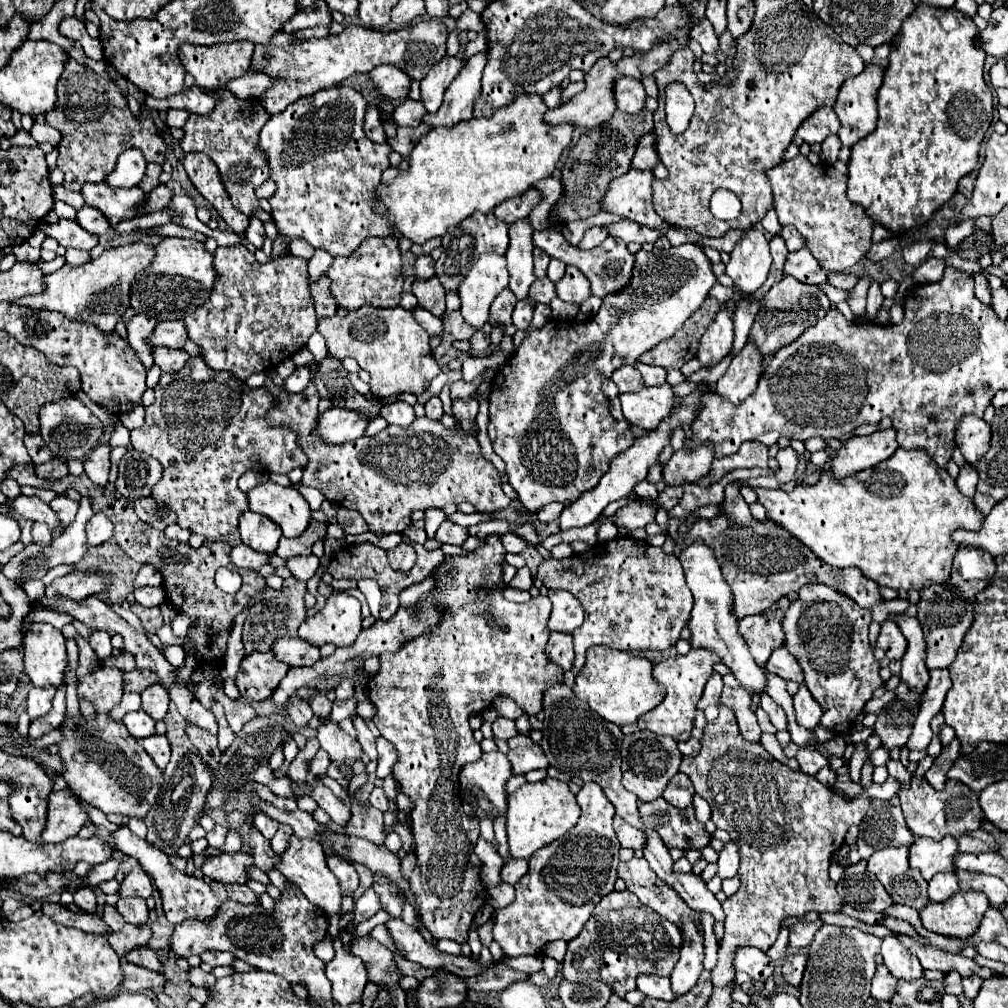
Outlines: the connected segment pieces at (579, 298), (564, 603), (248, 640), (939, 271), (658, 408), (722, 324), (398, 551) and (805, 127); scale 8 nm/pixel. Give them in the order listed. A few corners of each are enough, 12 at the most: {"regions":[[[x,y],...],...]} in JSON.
{"regions":[[[567,265],[557,281],[557,297],[581,305],[589,297],[589,279]],[[549,591],[549,629],[573,633],[583,607],[569,591]],[[287,577],[277,599],[253,605],[245,655],[295,637],[305,619],[305,581]],[[937,257],[921,263],[911,279],[937,283],[943,277],[945,263]],[[667,383],[621,393],[631,425],[653,431],[673,407]],[[727,303],[701,337],[703,367],[719,363],[733,345],[733,319]],[[412,546],[387,555],[395,571],[409,571],[416,561]],[[831,107],[817,109],[801,123],[805,143],[823,143],[841,125]]]}

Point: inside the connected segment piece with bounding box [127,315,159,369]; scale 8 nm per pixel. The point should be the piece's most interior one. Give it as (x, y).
(140, 326)

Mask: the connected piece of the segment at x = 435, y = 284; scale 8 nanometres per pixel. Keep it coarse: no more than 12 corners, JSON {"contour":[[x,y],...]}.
{"contour":[[437,277],[415,281],[411,291],[421,309],[445,313],[445,291]]}

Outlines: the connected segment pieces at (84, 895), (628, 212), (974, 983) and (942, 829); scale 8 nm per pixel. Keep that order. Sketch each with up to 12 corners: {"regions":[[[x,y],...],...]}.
{"regions":[[[79,887],[75,905],[93,913],[97,909],[95,893],[91,887]],[[627,171],[603,199],[607,211],[653,229],[651,171]],[[975,975],[963,979],[963,995],[975,999],[983,979]],[[913,777],[901,793],[917,837],[959,839],[983,827],[979,793],[947,779],[935,791]]]}

